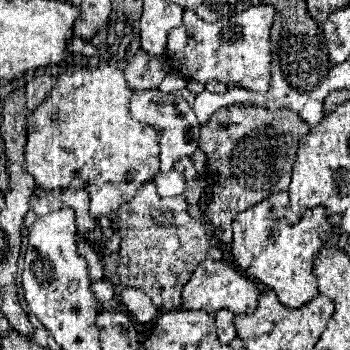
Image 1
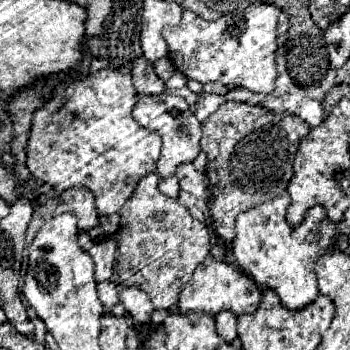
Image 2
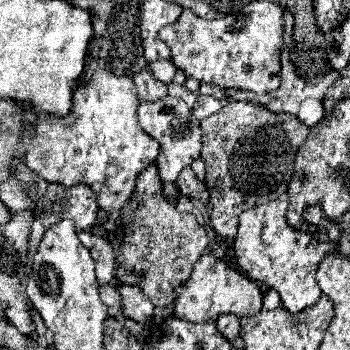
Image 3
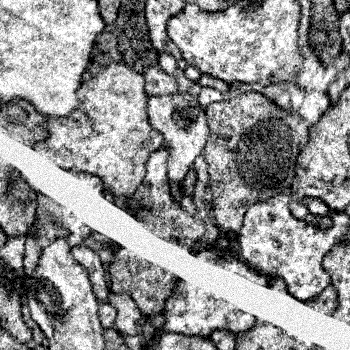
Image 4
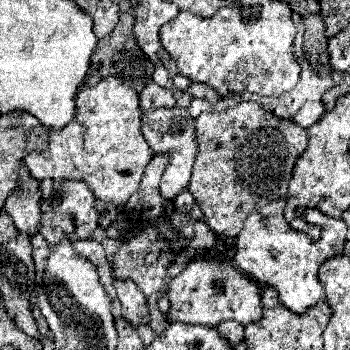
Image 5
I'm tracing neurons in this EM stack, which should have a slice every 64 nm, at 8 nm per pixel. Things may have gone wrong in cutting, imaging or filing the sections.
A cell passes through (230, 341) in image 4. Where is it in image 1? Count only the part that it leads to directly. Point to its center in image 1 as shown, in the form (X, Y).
(227, 331)

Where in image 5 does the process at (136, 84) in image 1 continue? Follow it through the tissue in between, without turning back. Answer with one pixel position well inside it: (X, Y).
(154, 97)

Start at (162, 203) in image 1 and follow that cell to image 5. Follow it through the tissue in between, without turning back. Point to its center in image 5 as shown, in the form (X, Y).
(144, 259)

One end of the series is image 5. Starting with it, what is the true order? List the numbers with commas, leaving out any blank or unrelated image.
5, 4, 3, 2, 1

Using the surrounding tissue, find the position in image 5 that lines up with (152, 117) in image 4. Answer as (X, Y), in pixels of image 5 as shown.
(145, 128)

